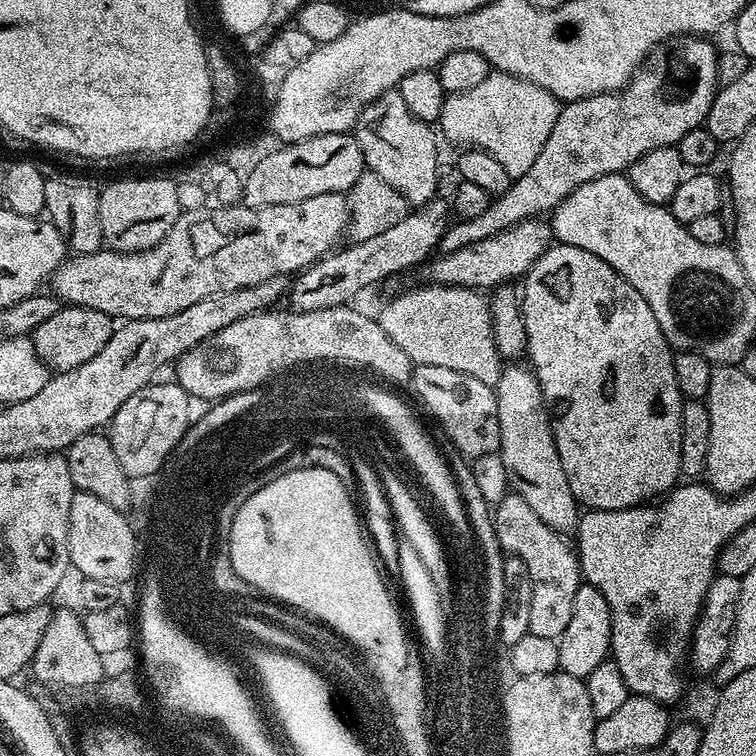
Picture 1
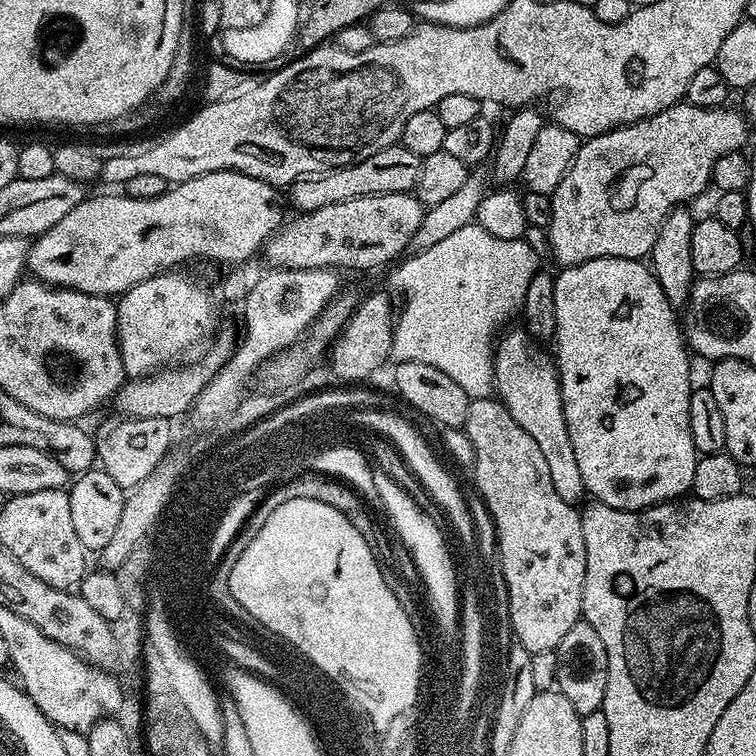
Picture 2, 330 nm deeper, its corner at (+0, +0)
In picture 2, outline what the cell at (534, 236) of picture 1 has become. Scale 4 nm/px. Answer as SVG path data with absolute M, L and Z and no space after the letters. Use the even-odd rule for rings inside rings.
M681 102L645 120L639 120L633 124L623 124L621 128L611 128L609 132L587 137L581 143L578 154L566 170L562 182L558 182L557 188L551 194L552 209L550 210L550 220L546 235L548 235L548 244L552 247L552 256L560 263L560 266L581 264L587 260L606 258L607 256L610 258L644 260L651 253L654 246L654 238L658 236L658 230L662 226L662 222L672 213L672 209L687 205L689 203L687 200L694 199L704 187L706 189L709 187L712 171L714 170L714 162L718 162L718 158L722 158L722 154L739 152L745 147L743 144L748 140L750 125L739 111L731 112L730 109L731 107L728 106L722 108L696 108L690 103Z

